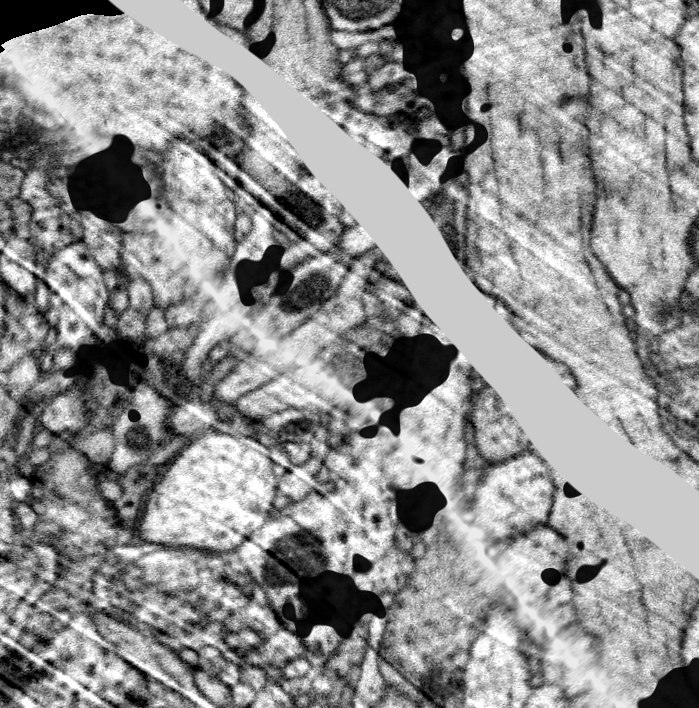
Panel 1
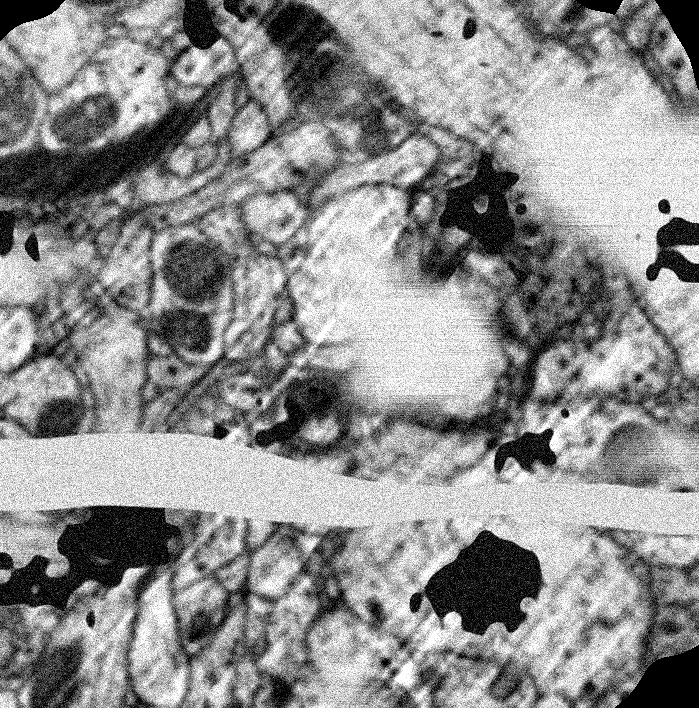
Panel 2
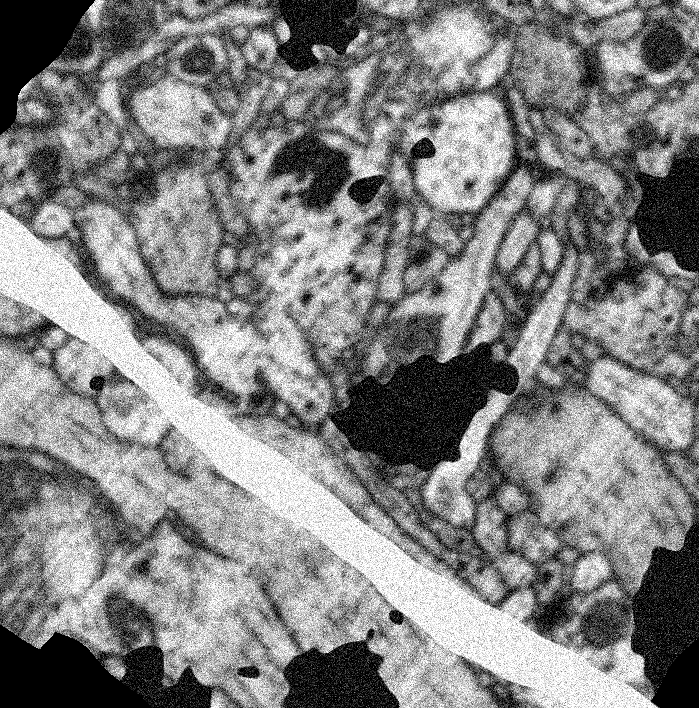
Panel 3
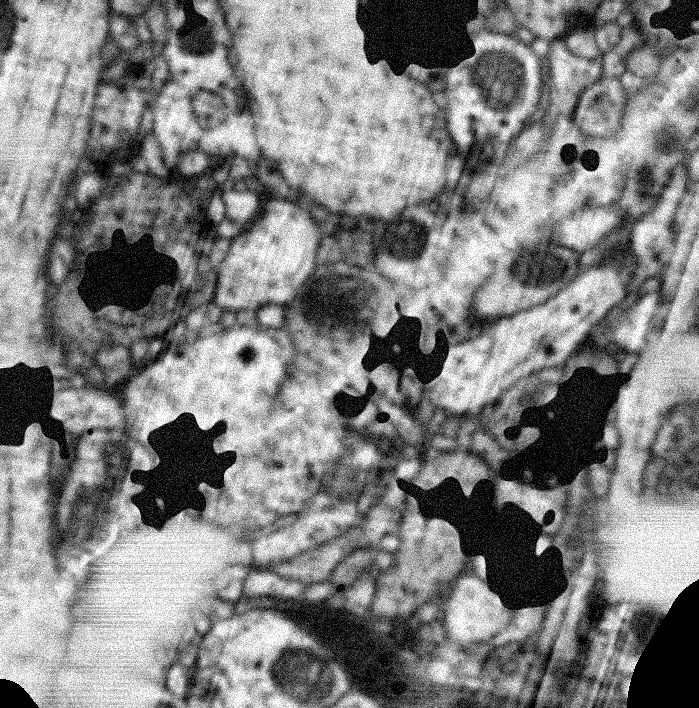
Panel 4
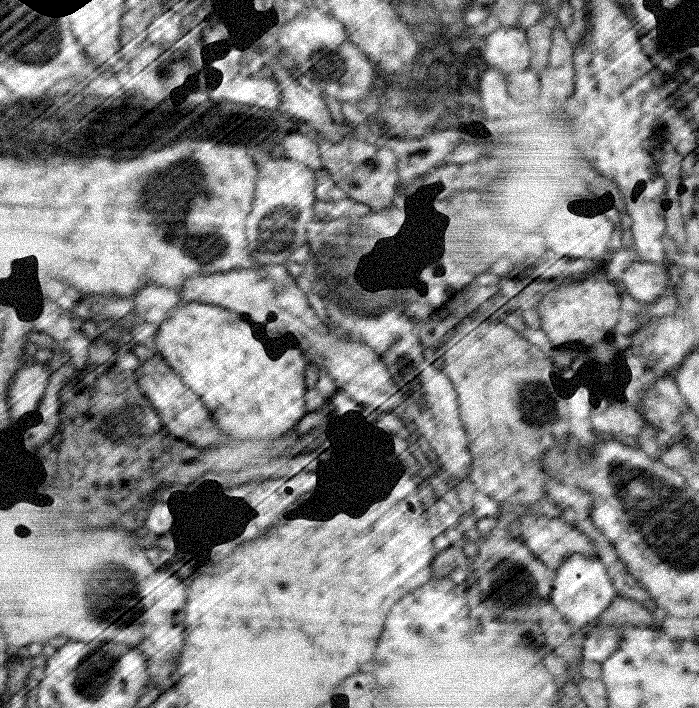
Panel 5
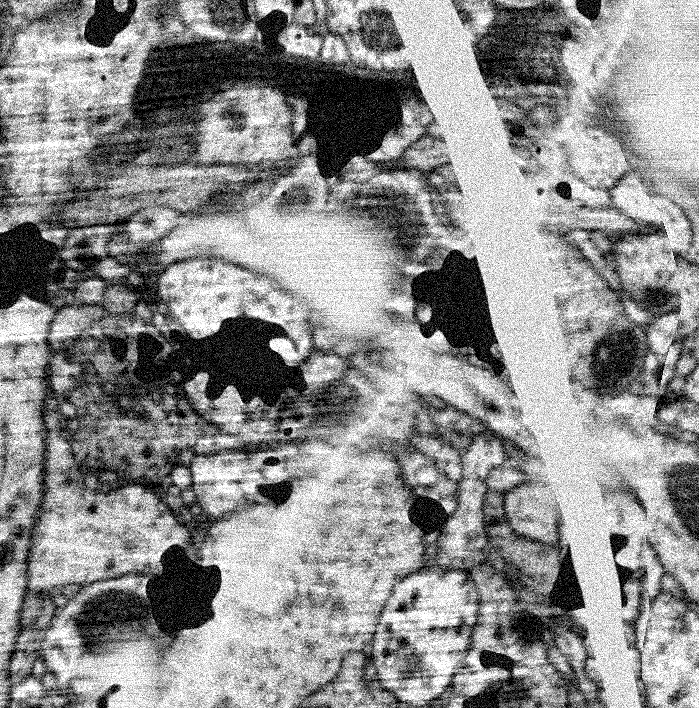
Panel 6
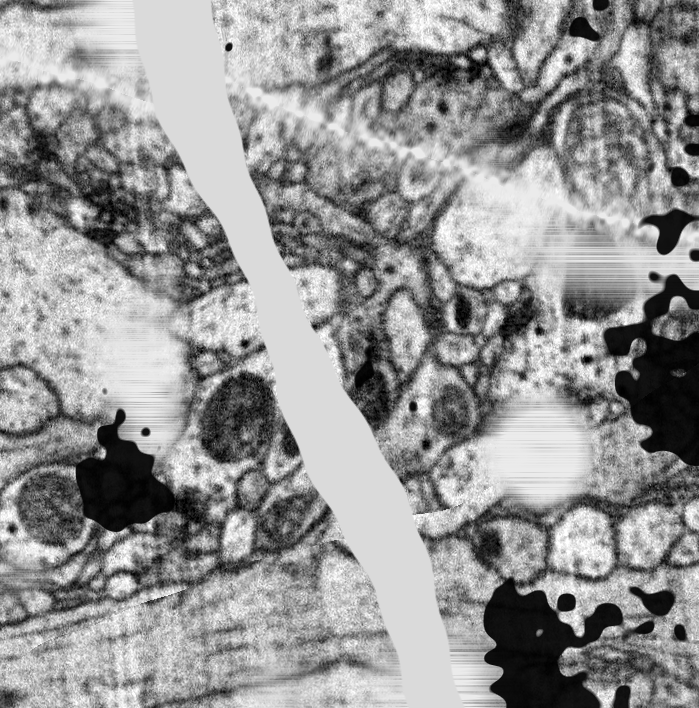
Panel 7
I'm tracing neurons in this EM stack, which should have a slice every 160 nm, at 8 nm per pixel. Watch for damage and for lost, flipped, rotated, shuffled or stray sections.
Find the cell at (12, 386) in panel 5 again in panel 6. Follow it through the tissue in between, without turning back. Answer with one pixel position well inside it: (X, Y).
(72, 320)

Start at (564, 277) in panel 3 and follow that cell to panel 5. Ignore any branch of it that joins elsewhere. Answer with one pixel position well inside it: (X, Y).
(603, 641)

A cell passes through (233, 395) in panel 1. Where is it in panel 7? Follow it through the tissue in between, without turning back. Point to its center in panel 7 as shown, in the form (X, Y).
(402, 323)

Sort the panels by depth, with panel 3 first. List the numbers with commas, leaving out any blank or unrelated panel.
3, 1, 7, 4, 2, 6, 5

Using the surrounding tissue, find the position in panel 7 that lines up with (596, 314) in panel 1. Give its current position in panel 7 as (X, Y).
(459, 616)

